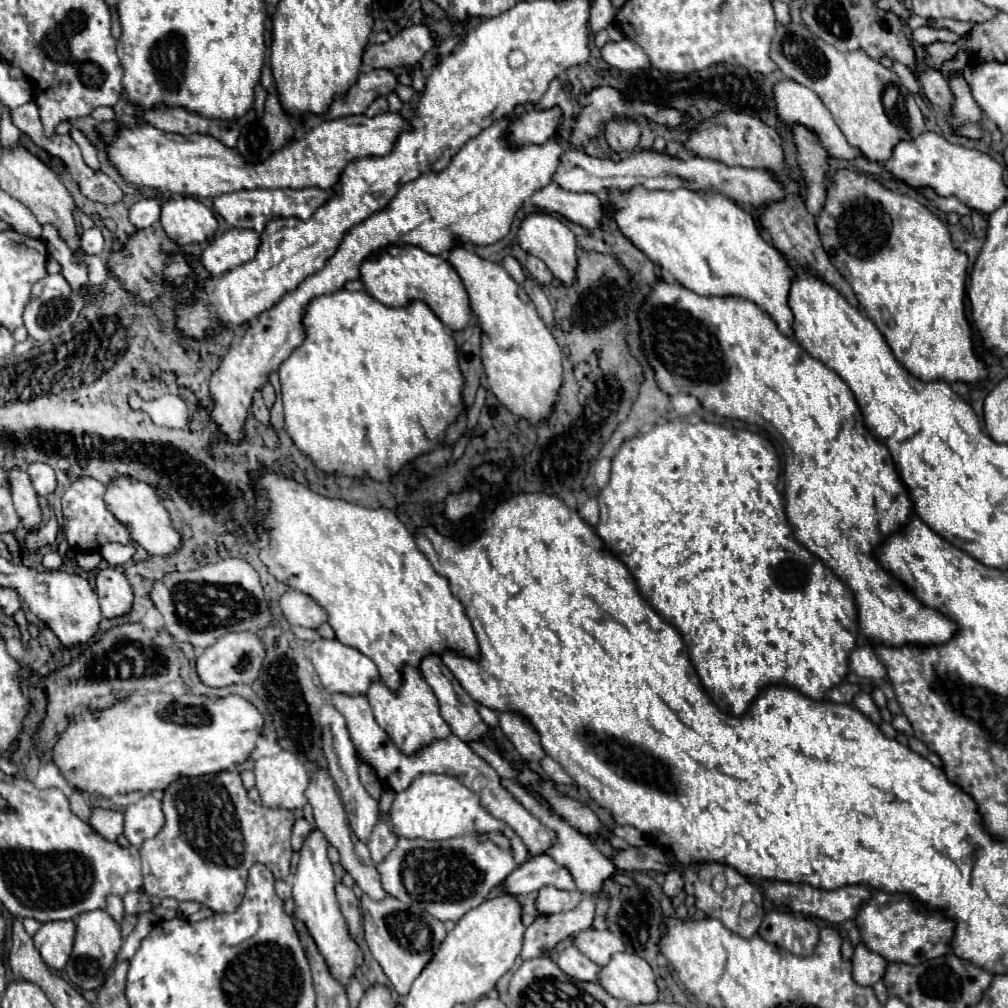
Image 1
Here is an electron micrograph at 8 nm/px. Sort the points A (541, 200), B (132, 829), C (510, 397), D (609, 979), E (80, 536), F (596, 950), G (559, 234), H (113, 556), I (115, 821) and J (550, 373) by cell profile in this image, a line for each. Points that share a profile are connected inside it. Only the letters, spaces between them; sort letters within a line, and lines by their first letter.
A
B
C J
D
E
F
G
H
I

